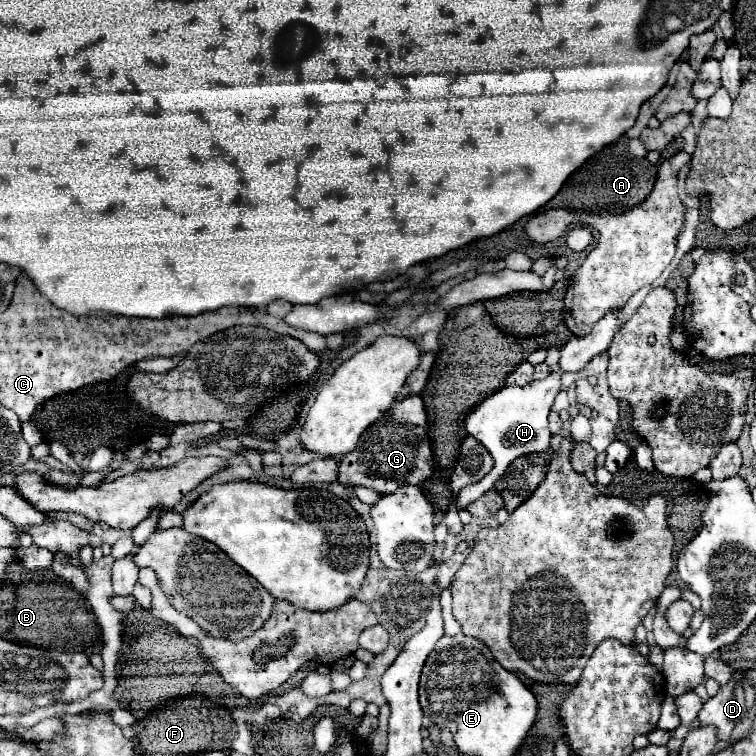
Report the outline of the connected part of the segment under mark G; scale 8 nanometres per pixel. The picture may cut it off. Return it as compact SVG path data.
M418 394L394 402L394 406L364 430L358 446L340 460L338 482L344 486L364 486L382 494L392 494L400 486L420 486L432 476L432 448L428 436L428 416Z

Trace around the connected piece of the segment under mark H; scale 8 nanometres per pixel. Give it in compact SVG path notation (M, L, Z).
M552 372L548 378L538 380L524 388L504 386L502 390L498 390L496 394L480 402L480 406L476 406L472 414L468 414L468 418L464 420L464 430L486 446L486 450L492 454L496 464L492 472L484 476L478 484L468 485L460 491L457 496L457 505L460 509L465 509L468 504L476 501L476 498L480 498L486 490L490 490L514 458L528 456L528 454L542 454L550 450L552 434L548 430L548 414L560 390L562 390L562 374Z

